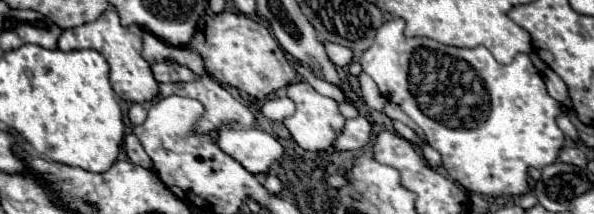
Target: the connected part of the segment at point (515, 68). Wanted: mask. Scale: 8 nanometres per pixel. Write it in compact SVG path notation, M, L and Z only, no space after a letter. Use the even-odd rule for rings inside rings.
M395 17L391 21L385 21L379 29L377 29L377 35L375 35L375 43L363 53L361 57L361 65L363 65L363 71L377 83L379 91L393 103L397 103L427 135L427 141L433 149L437 149L441 153L441 165L443 169L469 193L481 193L481 195L489 195L489 197L503 197L503 195L523 195L529 191L529 169L543 169L545 165L553 163L559 155L559 149L561 145L565 143L565 135L561 133L561 129L557 127L555 123L555 117L563 113L561 105L557 101L551 101L551 95L547 93L545 89L545 83L543 83L543 77L541 73L537 71L537 67L531 63L529 55L525 53L519 53L509 65L501 65L495 61L495 57L491 55L491 51L487 47L473 47L473 49L459 49L459 47L447 47L447 45L441 45L433 39L427 39L427 37L405 37L403 33L405 29L405 21ZM435 75L437 81L429 85L429 89L433 91L427 91L427 77Z

